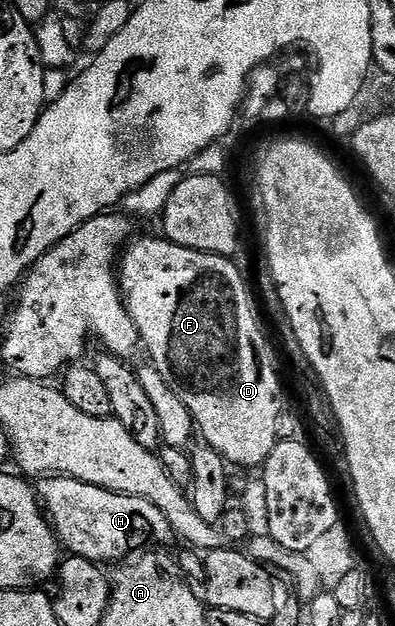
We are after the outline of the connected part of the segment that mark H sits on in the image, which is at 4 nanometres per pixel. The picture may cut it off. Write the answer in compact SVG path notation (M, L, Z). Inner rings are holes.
M47 475L40 481L43 482L37 485L37 496L49 518L51 528L55 531L56 538L68 554L84 557L86 561L96 563L119 561L122 557L129 556L134 549L149 544L150 541L172 540L173 534L169 519L165 519L165 515L161 515L161 511L157 511L157 507L153 507L153 503L145 499L137 499L101 487L93 487L89 483L81 483L72 477Z

